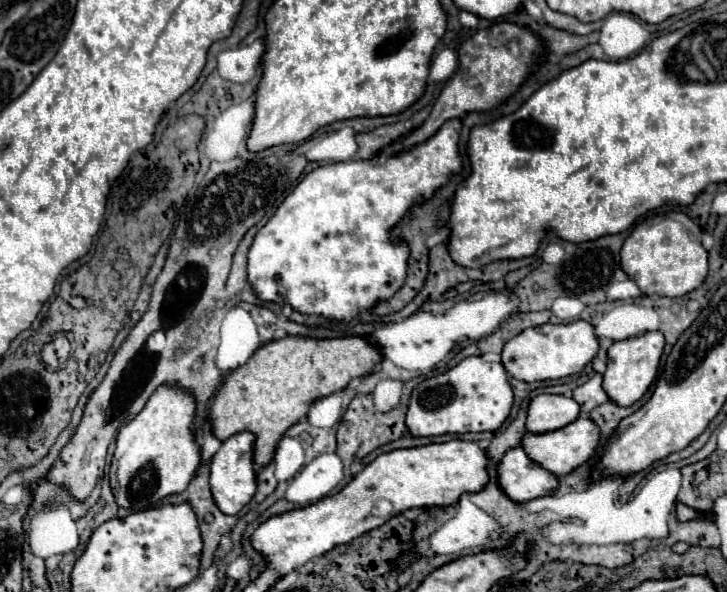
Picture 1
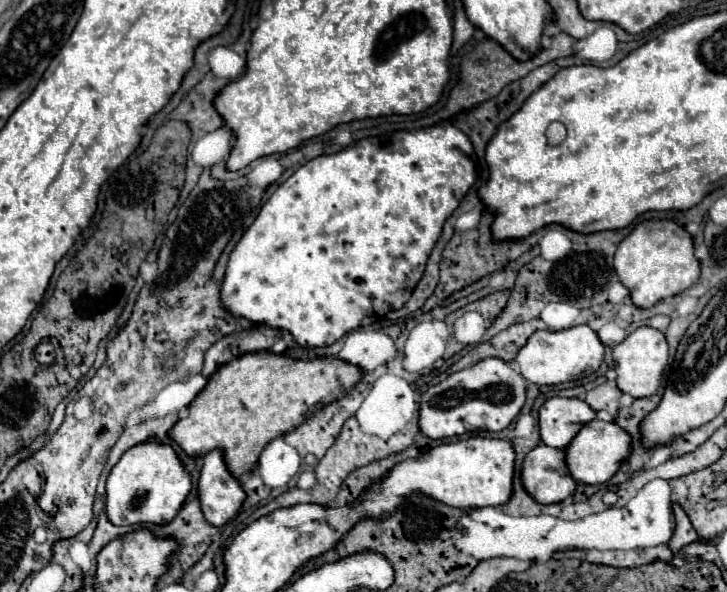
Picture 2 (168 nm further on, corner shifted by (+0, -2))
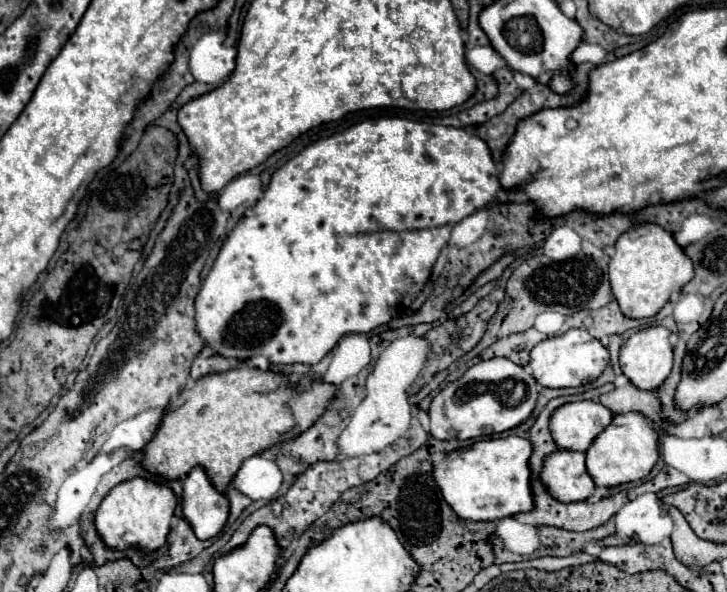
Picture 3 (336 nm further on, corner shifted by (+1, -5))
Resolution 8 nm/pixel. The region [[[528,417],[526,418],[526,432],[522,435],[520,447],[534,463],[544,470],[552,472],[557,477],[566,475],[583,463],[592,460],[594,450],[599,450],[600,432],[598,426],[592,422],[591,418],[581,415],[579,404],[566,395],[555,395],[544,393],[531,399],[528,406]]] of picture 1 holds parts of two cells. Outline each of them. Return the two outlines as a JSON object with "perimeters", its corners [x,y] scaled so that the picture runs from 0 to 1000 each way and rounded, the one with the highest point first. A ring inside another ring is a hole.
{"perimeters":[[[[748,664],[730,674],[724,706],[725,730],[758,730],[790,713],[799,691],[796,682],[779,667]]],[[[796,701],[790,713],[768,723],[768,726],[746,731],[724,728],[718,735],[715,755],[718,755],[726,774],[735,782],[770,806],[817,774],[814,770],[817,760],[821,760],[821,764],[824,760],[824,738],[824,723],[814,713],[814,708]]]]}

